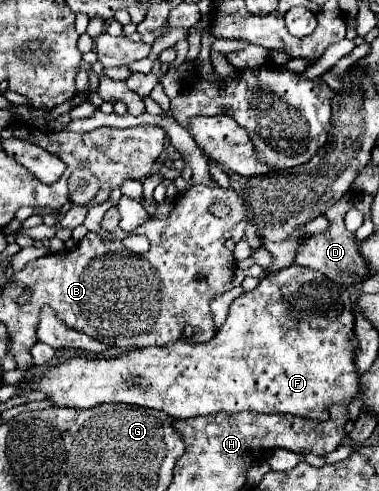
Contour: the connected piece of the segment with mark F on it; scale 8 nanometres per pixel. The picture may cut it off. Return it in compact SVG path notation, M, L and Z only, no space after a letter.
M292 264L276 274L268 274L260 284L236 298L230 306L224 326L206 344L186 340L162 348L140 348L118 358L72 358L50 368L44 376L24 382L24 392L42 390L56 406L92 408L104 402L124 402L142 408L162 410L174 418L192 418L216 414L220 410L234 414L242 410L258 414L294 414L310 420L326 420L332 404L348 406L360 390L354 354L356 336L352 336L354 304L350 294L322 272Z

